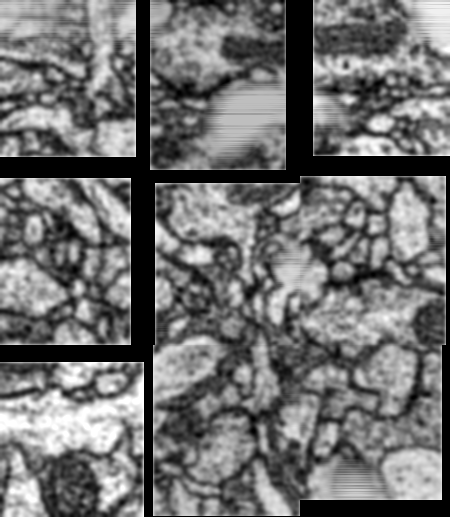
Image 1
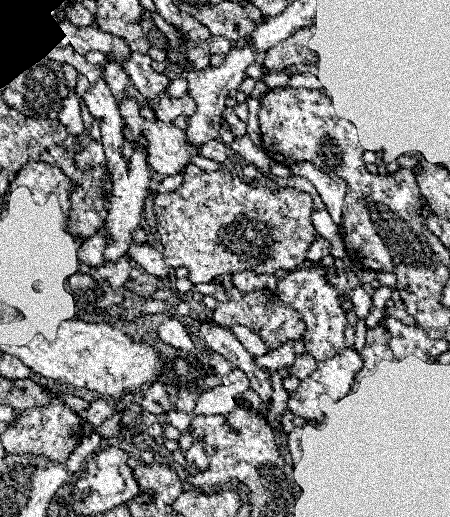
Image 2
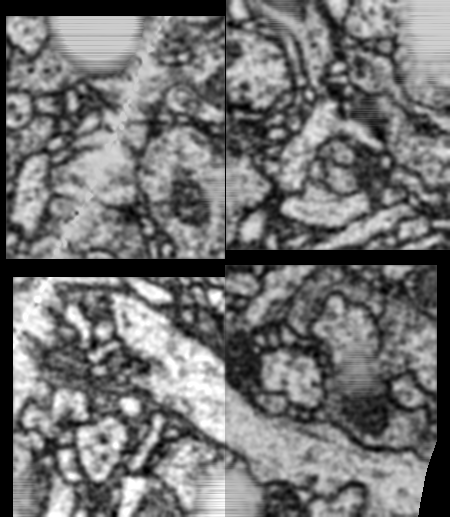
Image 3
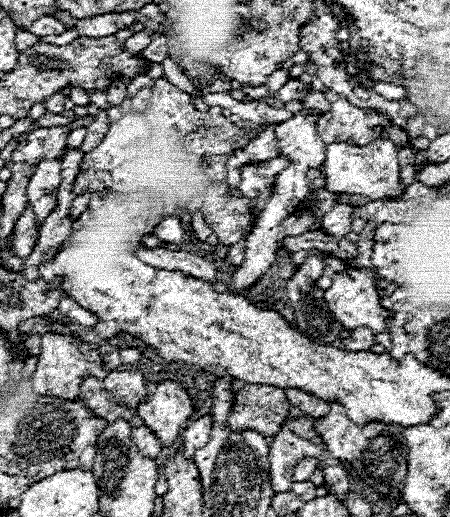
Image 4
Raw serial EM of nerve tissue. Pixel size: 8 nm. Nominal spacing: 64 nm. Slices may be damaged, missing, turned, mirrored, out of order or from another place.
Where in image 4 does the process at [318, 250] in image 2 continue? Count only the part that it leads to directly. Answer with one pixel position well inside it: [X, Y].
[139, 102]

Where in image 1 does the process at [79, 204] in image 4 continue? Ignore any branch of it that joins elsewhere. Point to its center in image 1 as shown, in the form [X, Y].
[377, 223]

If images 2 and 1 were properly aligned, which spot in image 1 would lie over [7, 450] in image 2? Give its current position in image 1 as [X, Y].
[211, 478]

